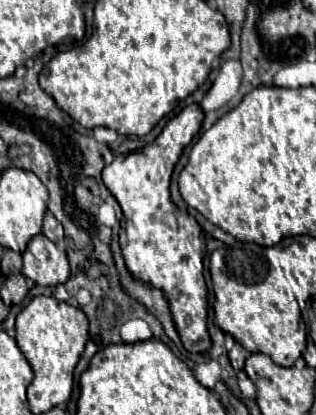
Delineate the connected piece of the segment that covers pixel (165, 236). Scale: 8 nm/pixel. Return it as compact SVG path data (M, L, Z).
M187 106L183 112L179 112L175 118L167 122L163 132L157 136L157 140L149 146L145 146L139 152L121 154L117 156L109 166L103 170L103 182L109 188L109 192L117 198L121 210L123 210L123 228L119 230L119 244L125 258L127 270L137 278L143 280L147 286L161 290L167 296L169 310L175 322L175 328L181 336L181 342L185 350L203 354L211 348L211 338L207 332L207 286L203 278L203 230L199 230L197 220L187 212L181 212L169 196L169 180L173 174L173 168L183 152L183 148L193 140L193 136L199 132L203 120L203 112L199 106Z

